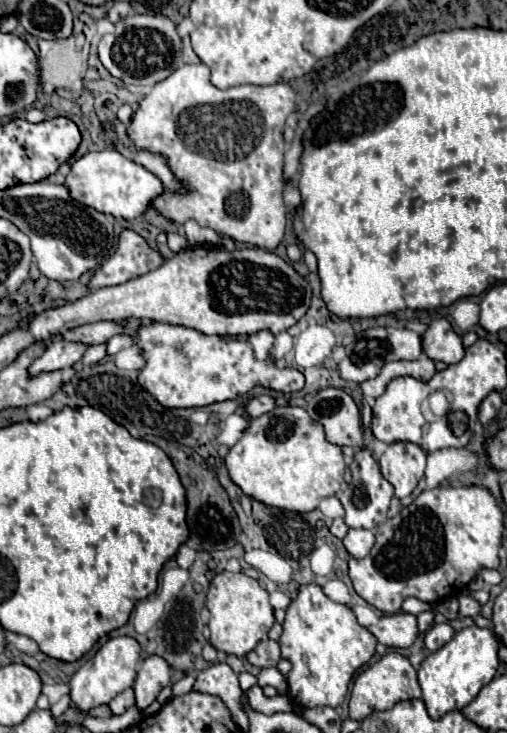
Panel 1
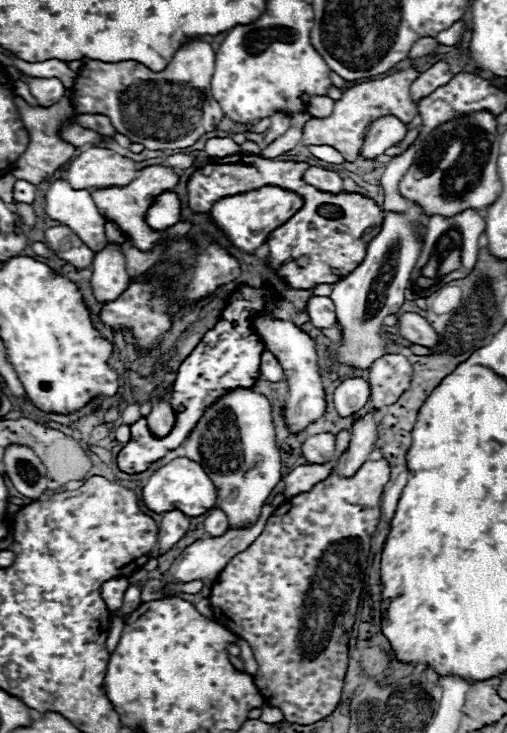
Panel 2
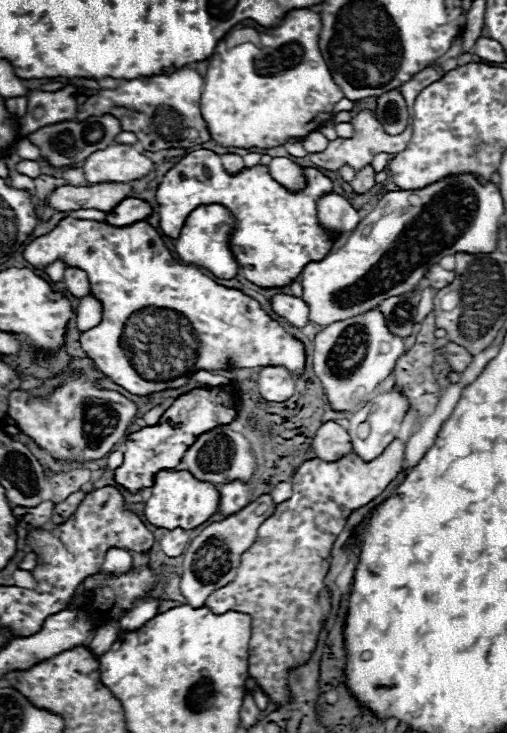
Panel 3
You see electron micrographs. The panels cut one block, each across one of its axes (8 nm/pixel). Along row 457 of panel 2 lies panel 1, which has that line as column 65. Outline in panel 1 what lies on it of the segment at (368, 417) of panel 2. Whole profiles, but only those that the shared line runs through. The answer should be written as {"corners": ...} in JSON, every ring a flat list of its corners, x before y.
{"corners":[[52,340,46,344,46,350,42,352,40,358,32,362,28,368,30,376,38,376,42,372,54,372,54,370,64,370,74,366,76,362,82,360,86,346,76,344,76,342,66,342,66,340]]}

